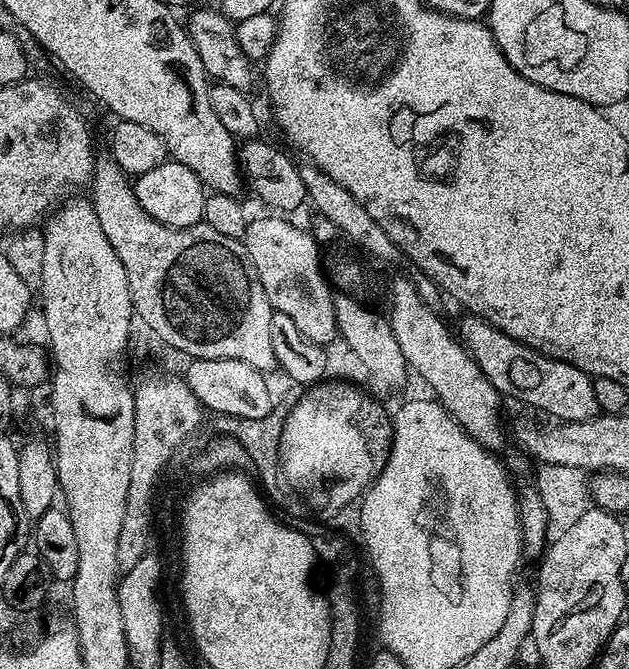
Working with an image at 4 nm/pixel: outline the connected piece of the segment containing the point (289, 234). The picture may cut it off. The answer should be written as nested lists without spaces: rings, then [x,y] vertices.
[[[268,214],[272,216],[260,216],[249,219],[248,229],[242,241],[244,249],[248,252],[250,262],[262,282],[262,290],[266,290],[266,298],[272,304],[273,312],[287,314],[294,318],[294,326],[306,334],[310,342],[321,346],[328,346],[332,339],[337,339],[336,327],[336,302],[333,289],[322,267],[322,248],[307,227],[299,228],[291,224],[291,219],[280,214]]]

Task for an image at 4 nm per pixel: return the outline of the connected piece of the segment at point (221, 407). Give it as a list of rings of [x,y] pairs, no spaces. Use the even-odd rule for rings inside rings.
[[[193,359],[189,364],[192,365],[186,373],[188,389],[209,413],[263,421],[269,419],[268,415],[272,412],[272,392],[268,389],[269,377],[265,373],[241,360]]]

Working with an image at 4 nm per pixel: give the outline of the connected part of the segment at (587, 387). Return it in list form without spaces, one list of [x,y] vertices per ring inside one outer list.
[[[464,314],[460,320],[460,332],[458,328],[458,339],[464,345],[464,349],[472,355],[474,362],[490,378],[490,382],[499,390],[501,397],[513,396],[516,400],[521,400],[524,404],[529,404],[532,408],[537,408],[540,412],[545,412],[548,418],[559,422],[569,420],[570,422],[586,422],[593,420],[595,416],[601,415],[598,402],[594,399],[593,377],[583,372],[578,366],[567,364],[561,360],[550,358],[514,338],[510,338],[502,330],[498,330],[489,320],[483,320],[480,316]]]

